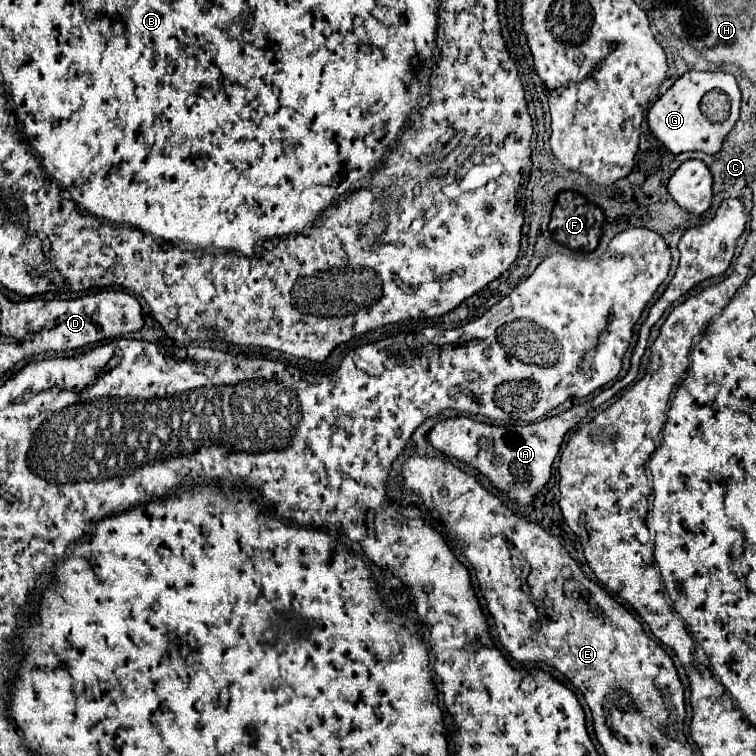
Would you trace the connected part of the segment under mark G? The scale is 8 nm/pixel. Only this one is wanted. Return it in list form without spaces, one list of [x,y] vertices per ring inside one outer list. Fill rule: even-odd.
[[[688,71],[684,73],[648,111],[648,125],[654,131],[656,139],[660,139],[672,153],[684,153],[684,151],[702,151],[708,155],[714,155],[722,149],[722,141],[726,135],[734,129],[734,125],[740,119],[740,89],[730,73],[706,73],[706,71]],[[722,89],[732,99],[730,117],[724,123],[710,123],[698,109],[700,99],[712,91]]]

